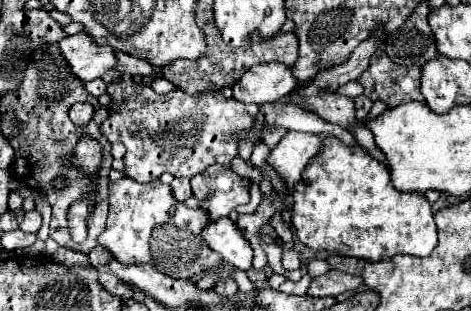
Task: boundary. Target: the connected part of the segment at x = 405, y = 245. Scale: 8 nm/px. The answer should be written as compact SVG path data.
M326 137L322 141L318 155L304 167L304 173L296 183L292 199L294 199L292 225L296 229L296 235L306 247L314 251L328 251L368 261L382 261L398 253L426 257L434 251L438 241L428 199L418 193L396 191L392 187L388 169L380 161L370 157L362 147L358 149L342 145L336 137Z

